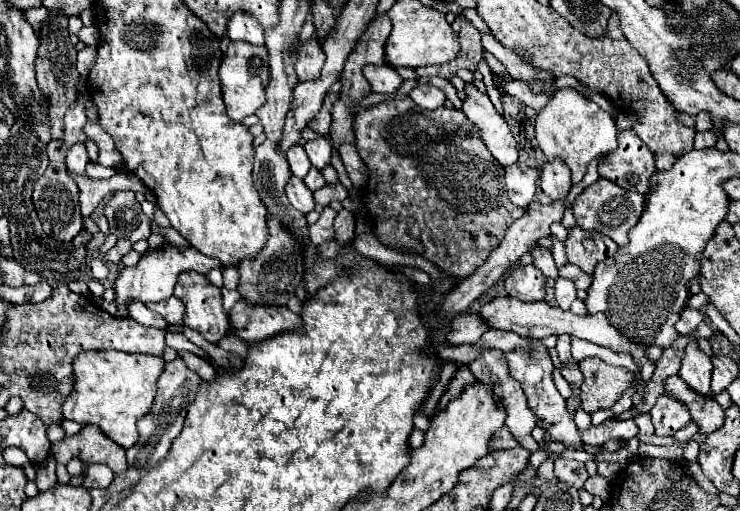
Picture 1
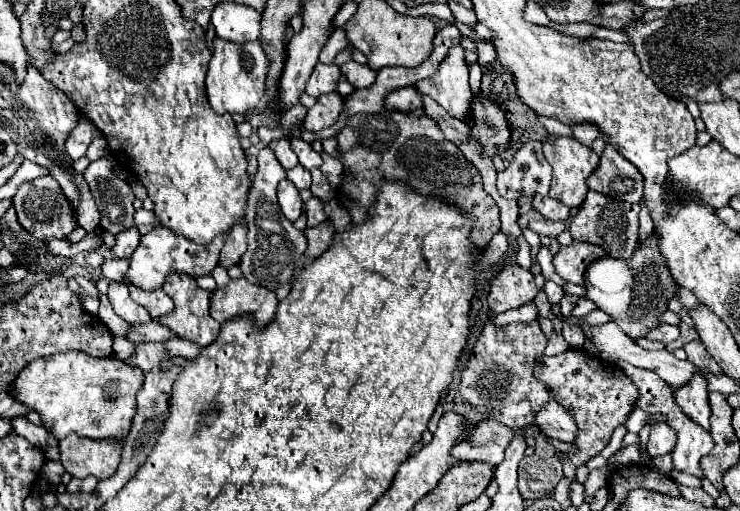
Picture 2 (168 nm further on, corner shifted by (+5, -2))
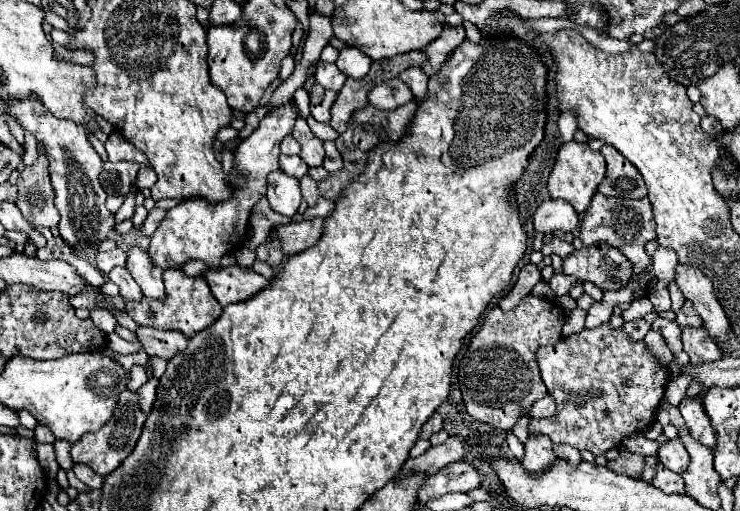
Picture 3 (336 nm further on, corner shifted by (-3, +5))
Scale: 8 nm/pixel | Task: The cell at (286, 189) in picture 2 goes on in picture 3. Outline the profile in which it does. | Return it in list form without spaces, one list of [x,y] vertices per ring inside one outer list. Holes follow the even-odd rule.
[[[281,170],[271,172],[267,176],[267,200],[271,210],[283,216],[297,214],[297,208],[301,204],[301,192],[297,188],[297,178],[285,176]]]

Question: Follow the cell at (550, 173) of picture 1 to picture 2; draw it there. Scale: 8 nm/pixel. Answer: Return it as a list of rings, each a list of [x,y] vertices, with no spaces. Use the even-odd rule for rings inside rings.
[[[535,195],[533,207],[549,221],[567,221],[569,219],[569,207],[561,203],[559,199],[551,199],[549,195]]]

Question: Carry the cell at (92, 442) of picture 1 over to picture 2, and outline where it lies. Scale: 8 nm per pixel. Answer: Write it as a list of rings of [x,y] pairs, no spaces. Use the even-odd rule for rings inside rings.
[[[69,433],[59,441],[61,463],[67,473],[73,477],[97,477],[109,479],[121,459],[121,443],[119,439],[85,439],[75,433]]]

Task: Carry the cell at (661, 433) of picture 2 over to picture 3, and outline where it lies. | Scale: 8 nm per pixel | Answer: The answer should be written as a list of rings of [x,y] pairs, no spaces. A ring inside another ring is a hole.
[[[669,440],[667,444],[659,446],[659,462],[671,472],[683,474],[687,470],[687,464],[689,464],[689,454],[687,454],[683,442]]]

